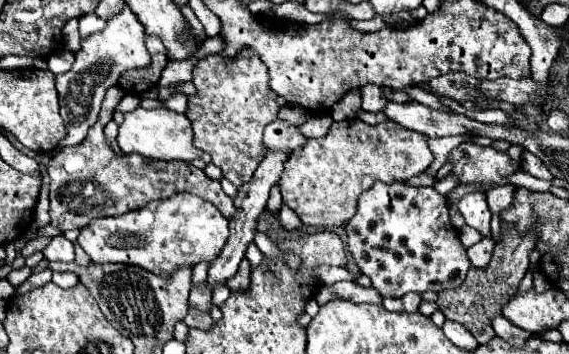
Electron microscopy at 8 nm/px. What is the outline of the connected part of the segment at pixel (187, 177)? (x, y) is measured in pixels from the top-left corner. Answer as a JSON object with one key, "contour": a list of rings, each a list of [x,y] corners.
{"contour":[[[118,85],[110,87],[105,95],[96,127],[88,131],[88,139],[80,147],[64,147],[58,151],[46,171],[50,175],[50,223],[62,231],[82,229],[92,219],[98,217],[116,217],[128,211],[140,209],[150,201],[166,199],[176,193],[194,193],[220,209],[220,213],[230,219],[236,213],[232,199],[222,191],[220,181],[208,179],[202,169],[186,161],[156,161],[144,159],[142,155],[124,155],[114,153],[104,135],[104,125],[113,119],[116,105],[125,93]]]}

